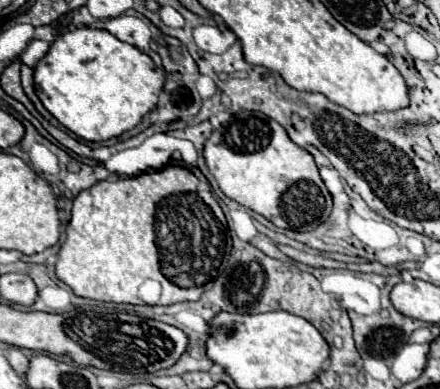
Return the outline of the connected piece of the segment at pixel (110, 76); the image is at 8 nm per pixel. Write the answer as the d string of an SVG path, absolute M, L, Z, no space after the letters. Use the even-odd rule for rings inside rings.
M77 27L75 31L61 33L47 55L35 67L35 93L45 109L69 131L85 141L107 141L133 129L145 113L157 105L157 97L164 87L165 73L155 66L153 59L141 49L119 41L105 29Z

